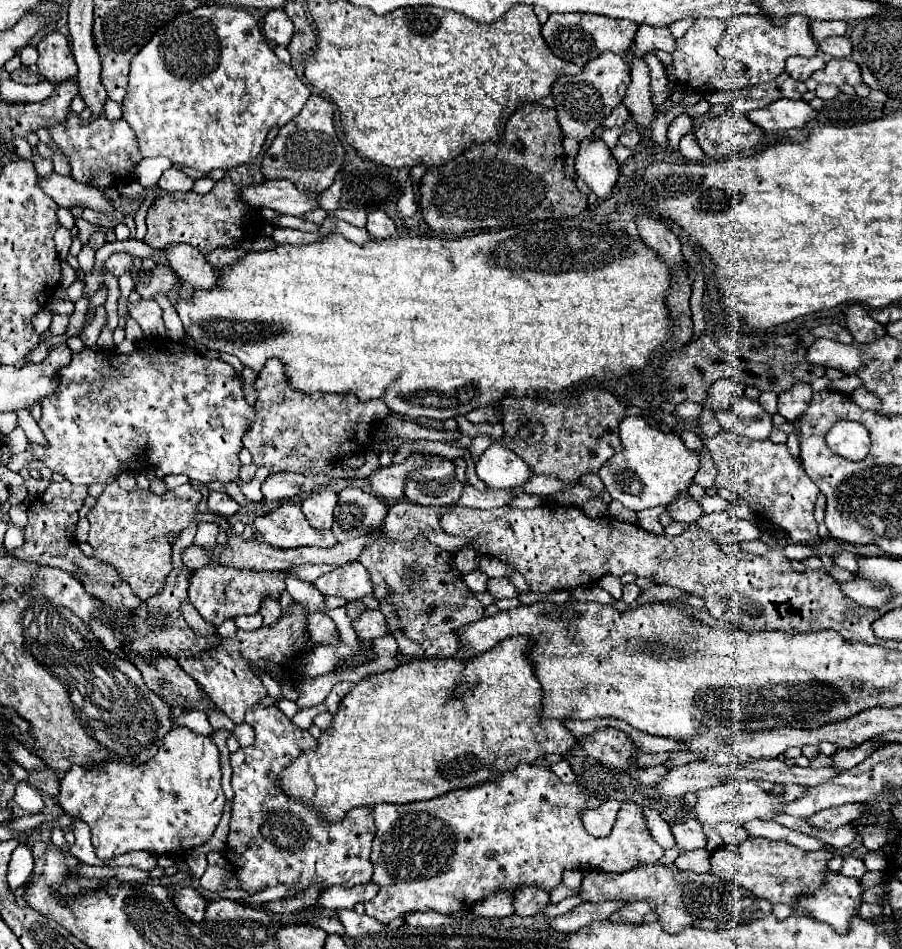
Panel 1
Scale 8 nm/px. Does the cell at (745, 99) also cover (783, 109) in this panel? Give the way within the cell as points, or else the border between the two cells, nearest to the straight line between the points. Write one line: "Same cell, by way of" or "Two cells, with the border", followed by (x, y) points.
Two cells, with the border (762, 130), (751, 120), (748, 120), (748, 112), (765, 108), (772, 104), (772, 102), (782, 98), (801, 99)

